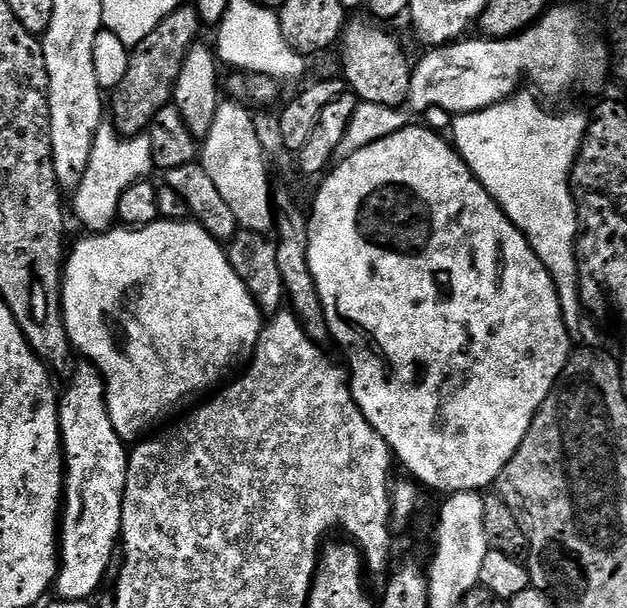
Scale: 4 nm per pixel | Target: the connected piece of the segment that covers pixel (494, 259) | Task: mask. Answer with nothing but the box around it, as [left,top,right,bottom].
[308,126,574,494]

